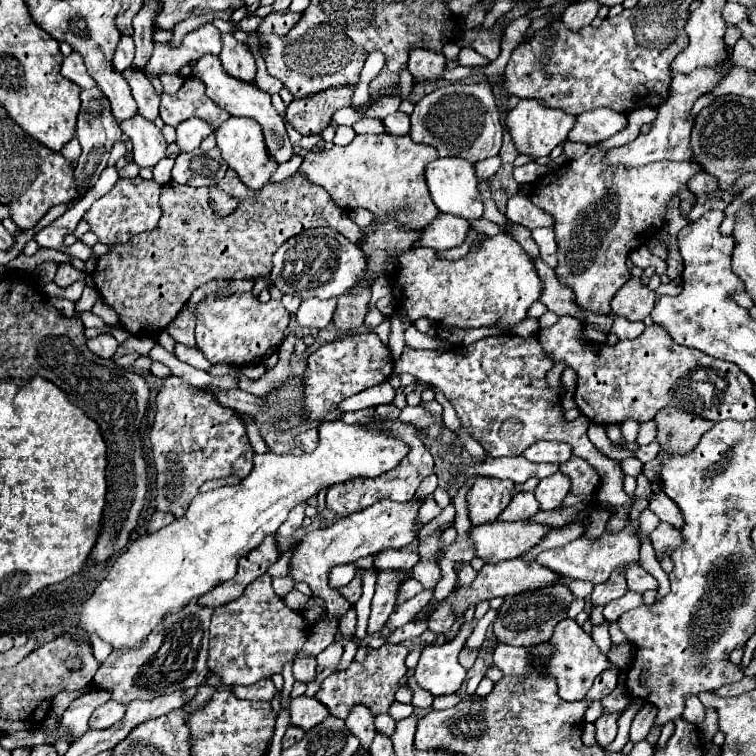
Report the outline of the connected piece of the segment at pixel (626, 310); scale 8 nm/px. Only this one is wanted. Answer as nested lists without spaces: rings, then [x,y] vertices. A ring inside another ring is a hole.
[[[629,278],[621,290],[613,296],[611,300],[611,310],[617,316],[623,316],[631,322],[643,320],[645,316],[651,314],[655,306],[655,292],[651,292],[641,278]]]

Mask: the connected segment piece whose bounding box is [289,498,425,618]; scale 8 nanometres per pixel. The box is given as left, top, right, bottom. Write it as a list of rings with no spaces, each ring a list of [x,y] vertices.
[[[421,498],[409,500],[405,504],[391,502],[391,500],[375,502],[373,506],[361,510],[361,512],[355,512],[355,514],[349,514],[347,518],[341,518],[339,522],[331,524],[325,530],[309,532],[291,558],[289,576],[293,580],[305,582],[311,588],[315,598],[325,600],[329,616],[335,616],[335,618],[343,616],[351,608],[351,604],[345,602],[345,598],[337,590],[329,588],[329,584],[327,584],[329,570],[337,564],[349,564],[349,562],[355,562],[363,556],[377,554],[387,548],[405,548],[407,544],[411,544],[417,538],[419,530],[423,528],[423,524],[417,520],[417,512],[423,502],[425,500],[421,500]]]

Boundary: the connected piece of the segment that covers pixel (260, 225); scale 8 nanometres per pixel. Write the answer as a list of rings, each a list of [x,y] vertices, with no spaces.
[[[227,170],[227,176],[219,182],[219,188],[239,198],[237,210],[227,218],[215,218],[209,206],[207,188],[193,188],[177,182],[167,182],[159,198],[159,206],[163,212],[159,226],[155,226],[155,230],[149,230],[147,234],[137,234],[135,238],[131,238],[131,242],[111,246],[113,248],[111,254],[105,254],[97,260],[97,268],[93,272],[97,290],[103,302],[109,304],[119,314],[121,326],[129,330],[133,336],[155,338],[181,312],[191,292],[209,280],[257,280],[267,276],[273,268],[271,258],[275,250],[283,242],[287,242],[287,238],[293,238],[303,230],[329,226],[357,246],[361,246],[361,240],[365,236],[361,228],[347,216],[347,212],[335,206],[335,202],[323,188],[305,182],[299,174],[293,174],[281,184],[267,182],[261,190],[251,190],[239,180],[239,176],[233,170]]]

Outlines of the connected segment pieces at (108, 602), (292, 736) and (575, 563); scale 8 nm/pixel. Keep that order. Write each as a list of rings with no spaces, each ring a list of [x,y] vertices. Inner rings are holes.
[[[323,422],[319,426],[319,446],[315,452],[299,456],[279,454],[258,454],[254,452],[254,466],[251,474],[239,484],[223,486],[205,494],[197,494],[187,508],[183,518],[177,518],[159,532],[145,534],[129,544],[129,548],[115,560],[107,578],[97,586],[95,594],[83,604],[79,618],[81,630],[87,634],[97,632],[113,648],[137,648],[143,644],[147,634],[171,612],[181,610],[189,600],[203,596],[213,590],[213,586],[231,580],[237,572],[237,562],[243,554],[257,548],[267,534],[275,534],[283,524],[291,508],[301,502],[307,502],[311,496],[317,496],[321,488],[333,484],[343,484],[355,478],[377,478],[383,472],[393,470],[409,452],[409,446],[401,440],[395,440],[387,430],[375,430],[359,424]]]
[[[289,726],[287,728],[287,732],[285,732],[285,736],[283,736],[283,748],[289,748],[291,744],[295,744],[295,742],[299,742],[301,738],[303,738],[303,730],[301,728],[297,728],[297,726]]]
[[[625,526],[621,532],[617,534],[607,534],[603,532],[603,536],[595,542],[587,540],[585,536],[579,536],[577,540],[561,546],[561,548],[553,548],[553,550],[545,550],[541,552],[537,558],[535,558],[541,566],[547,566],[549,570],[555,570],[559,572],[561,576],[565,578],[581,578],[581,580],[589,580],[593,584],[601,584],[609,578],[609,574],[615,570],[615,568],[627,568],[627,584],[629,584],[629,590],[633,592],[647,592],[647,590],[657,590],[657,580],[639,566],[639,540],[629,526]]]

